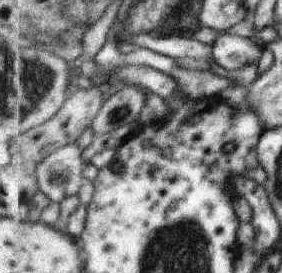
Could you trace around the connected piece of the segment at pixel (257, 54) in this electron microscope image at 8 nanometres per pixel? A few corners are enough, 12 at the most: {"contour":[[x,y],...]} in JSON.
{"contour":[[224,35],[213,44],[226,70],[258,65],[265,45]]}

